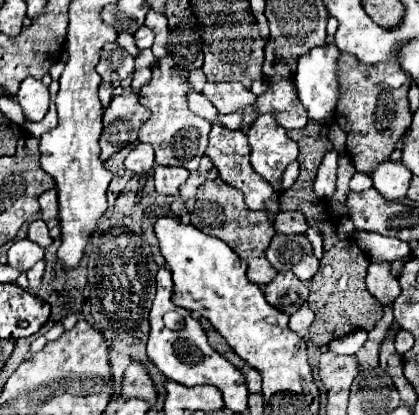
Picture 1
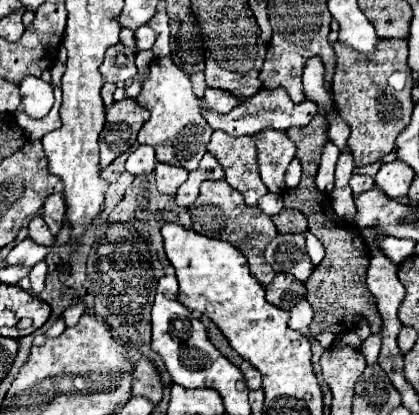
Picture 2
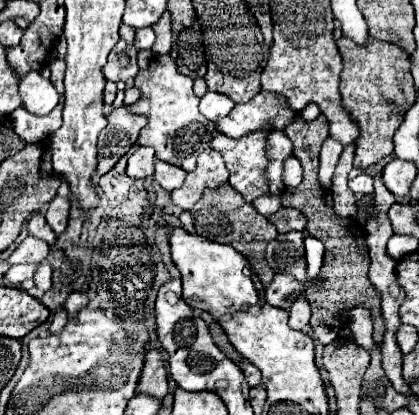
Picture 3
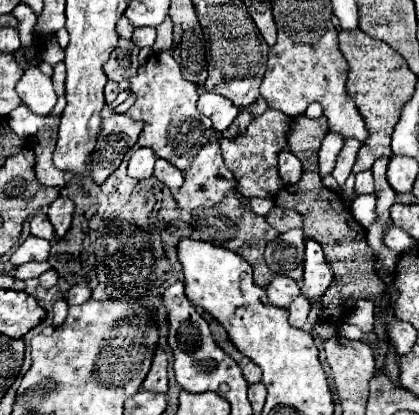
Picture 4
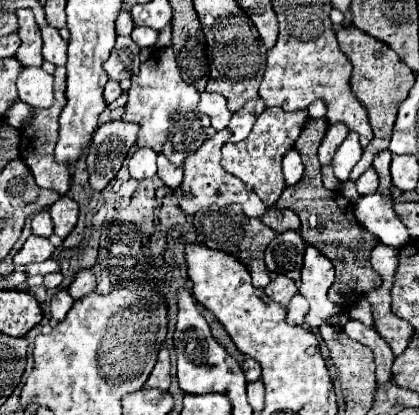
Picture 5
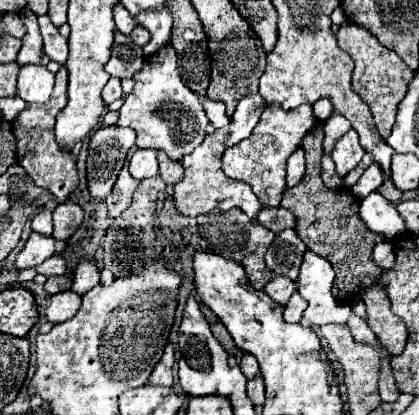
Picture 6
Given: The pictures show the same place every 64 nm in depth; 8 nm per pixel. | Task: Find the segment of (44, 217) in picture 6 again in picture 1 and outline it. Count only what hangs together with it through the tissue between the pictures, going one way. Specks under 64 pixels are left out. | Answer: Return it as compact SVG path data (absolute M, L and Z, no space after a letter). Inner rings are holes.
M36 218L36 220L30 222L30 226L28 226L28 238L30 238L32 242L40 244L42 248L48 248L48 246L52 244L52 238L50 238L50 234L48 234L48 226L46 226L44 220L40 220L40 218Z

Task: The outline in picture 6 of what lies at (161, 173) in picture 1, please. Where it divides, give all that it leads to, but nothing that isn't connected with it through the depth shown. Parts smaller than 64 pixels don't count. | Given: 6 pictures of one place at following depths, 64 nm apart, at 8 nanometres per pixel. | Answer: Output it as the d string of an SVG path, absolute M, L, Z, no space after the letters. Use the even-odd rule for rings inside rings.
M158 152L158 162L160 162L160 176L166 184L176 184L184 176L184 168L180 162L170 160L164 152Z

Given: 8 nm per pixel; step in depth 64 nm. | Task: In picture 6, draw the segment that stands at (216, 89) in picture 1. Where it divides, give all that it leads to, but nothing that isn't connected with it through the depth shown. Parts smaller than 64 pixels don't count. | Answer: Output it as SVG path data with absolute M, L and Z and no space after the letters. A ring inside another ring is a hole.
M204 98L204 110L206 110L206 116L208 116L208 120L210 120L210 124L214 128L222 128L222 126L226 126L230 122L230 118L226 114L226 108L220 102Z

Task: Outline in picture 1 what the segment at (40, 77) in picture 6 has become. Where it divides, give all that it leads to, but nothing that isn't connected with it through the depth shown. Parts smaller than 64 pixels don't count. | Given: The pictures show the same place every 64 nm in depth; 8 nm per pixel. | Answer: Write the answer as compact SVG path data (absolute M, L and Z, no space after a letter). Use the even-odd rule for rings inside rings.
M26 78L20 84L20 90L16 94L16 102L22 106L24 116L32 122L40 122L42 116L48 112L50 106L50 92L48 86L44 86L36 78Z

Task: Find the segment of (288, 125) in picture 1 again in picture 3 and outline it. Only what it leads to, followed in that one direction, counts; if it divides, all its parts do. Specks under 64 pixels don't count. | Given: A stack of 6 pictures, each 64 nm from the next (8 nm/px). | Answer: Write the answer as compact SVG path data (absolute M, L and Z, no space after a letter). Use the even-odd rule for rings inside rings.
M260 92L246 104L236 104L232 116L218 120L218 130L230 138L240 138L248 132L260 130L266 122L272 124L274 130L284 130L296 116L304 120L316 120L320 116L318 104L308 104L300 114L292 114L292 110L280 100L280 96L272 96L270 92Z

